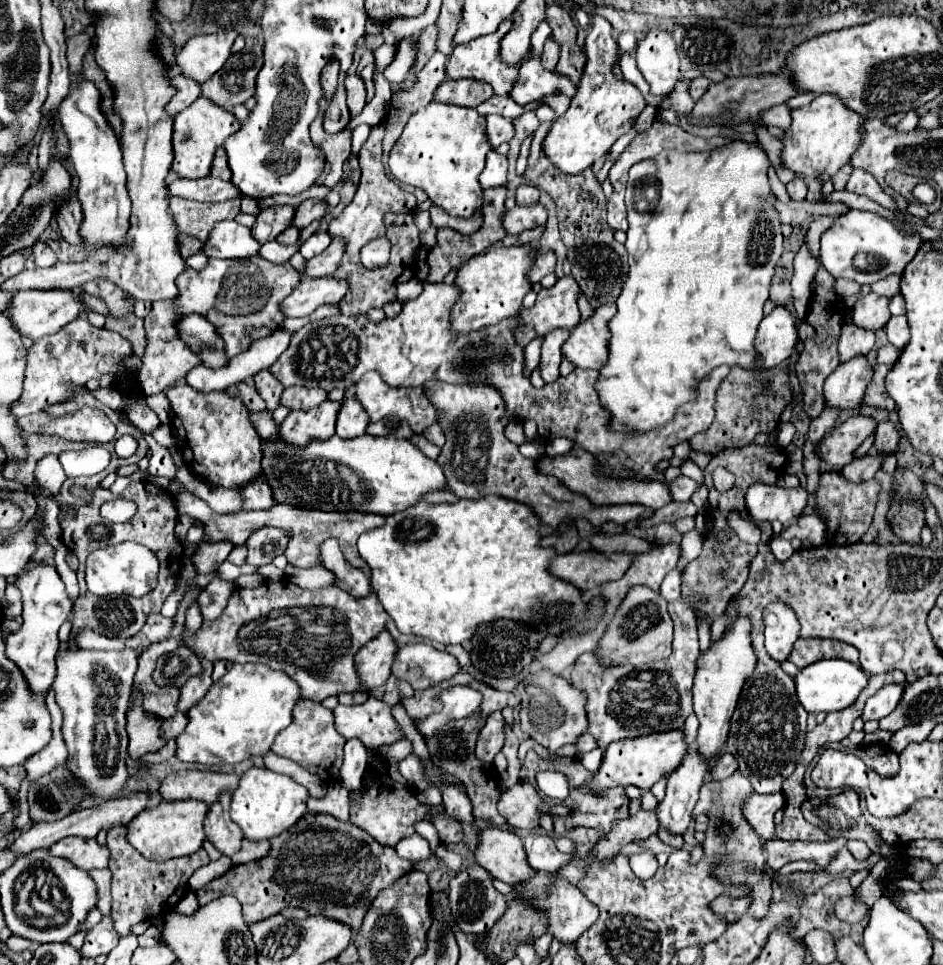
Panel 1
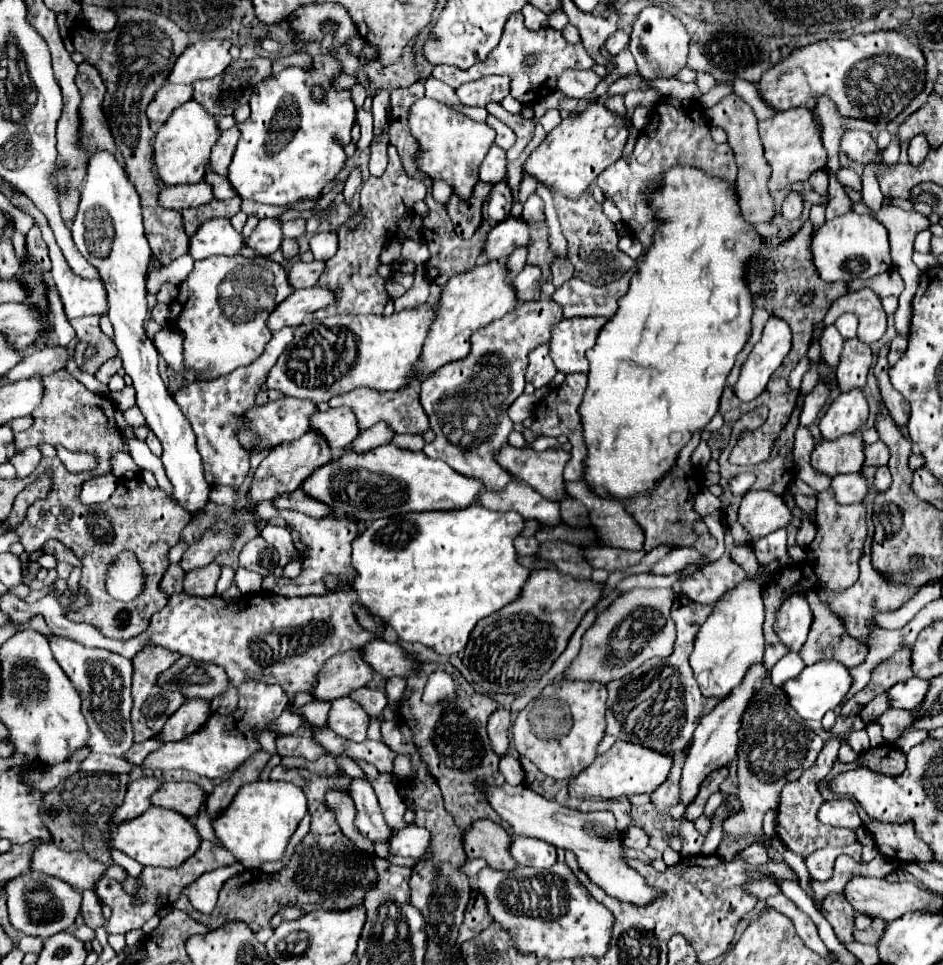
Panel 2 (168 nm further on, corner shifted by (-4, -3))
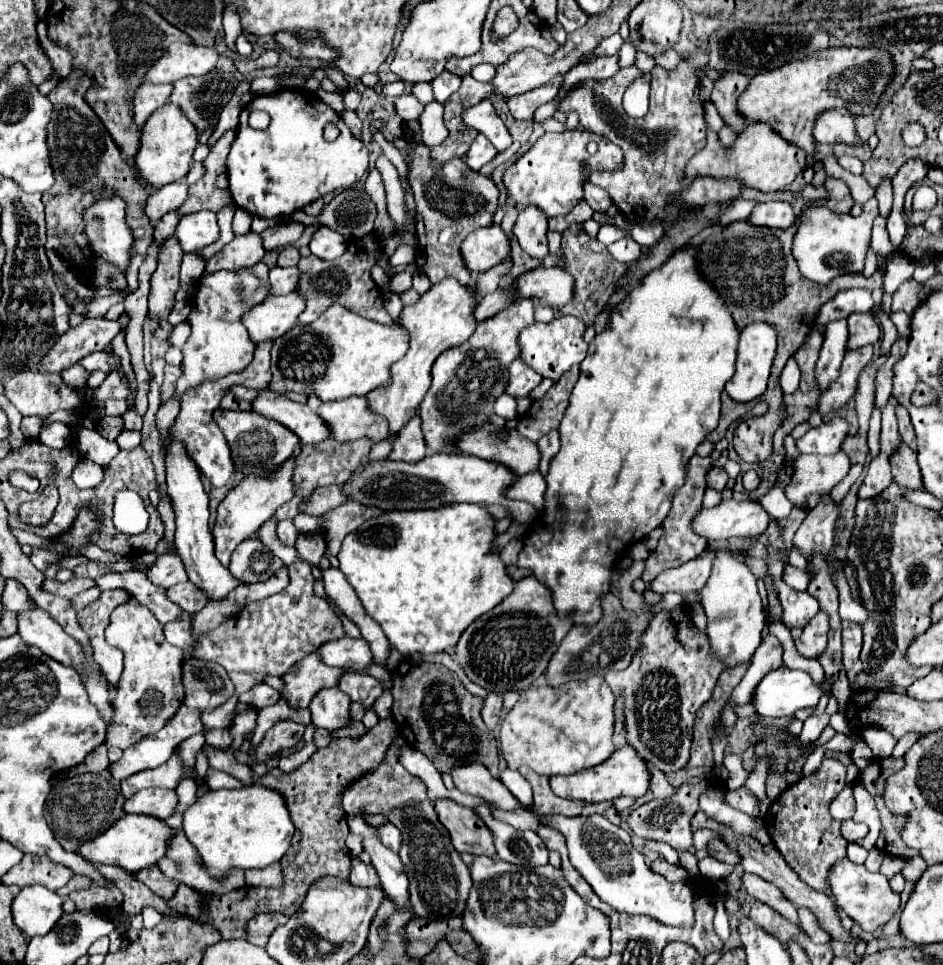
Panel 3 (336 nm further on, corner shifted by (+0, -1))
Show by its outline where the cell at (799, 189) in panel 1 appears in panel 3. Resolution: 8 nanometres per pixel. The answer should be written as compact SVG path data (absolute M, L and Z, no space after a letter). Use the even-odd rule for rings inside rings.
M758 202L752 208L748 222L768 228L790 228L796 222L796 214L788 202Z

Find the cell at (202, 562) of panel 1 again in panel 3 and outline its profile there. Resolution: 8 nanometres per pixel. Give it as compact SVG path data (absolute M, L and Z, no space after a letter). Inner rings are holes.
M190 582L172 586L166 596L188 614L196 614L198 610L202 610L202 606L206 606L206 596L196 586L190 586Z

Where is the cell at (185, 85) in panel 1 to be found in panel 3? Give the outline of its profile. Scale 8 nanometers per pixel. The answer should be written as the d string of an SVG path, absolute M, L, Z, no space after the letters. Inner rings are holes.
M144 82L138 88L138 94L134 94L134 124L138 124L140 128L156 108L168 102L170 92L172 92L172 84Z

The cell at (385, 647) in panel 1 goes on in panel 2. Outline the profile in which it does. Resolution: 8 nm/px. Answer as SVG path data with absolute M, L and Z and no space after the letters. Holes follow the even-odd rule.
M358 650L342 652L330 658L318 674L318 684L310 692L318 700L336 700L350 696L356 688L372 682L374 670L360 658Z

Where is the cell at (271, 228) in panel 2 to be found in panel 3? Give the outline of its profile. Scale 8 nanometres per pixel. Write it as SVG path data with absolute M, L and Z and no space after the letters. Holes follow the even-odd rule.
M248 232L244 236L236 236L230 244L226 244L216 256L212 256L206 266L204 274L212 274L216 270L240 270L246 266L254 266L264 256L262 238L260 234Z

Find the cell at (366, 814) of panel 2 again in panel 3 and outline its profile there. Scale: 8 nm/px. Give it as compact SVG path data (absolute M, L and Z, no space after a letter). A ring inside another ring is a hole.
M362 814L352 818L348 826L350 826L350 832L364 836L364 850L372 856L372 866L378 872L378 878L386 896L396 904L398 910L412 912L410 894L408 894L408 878L406 878L406 872L402 870L402 862L398 854L394 854L392 850L380 844L380 840L376 838L376 830L364 824Z

